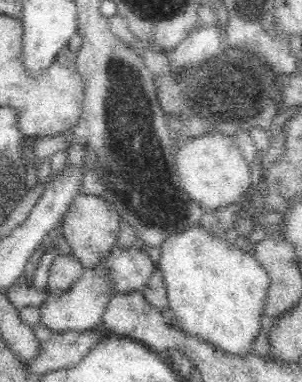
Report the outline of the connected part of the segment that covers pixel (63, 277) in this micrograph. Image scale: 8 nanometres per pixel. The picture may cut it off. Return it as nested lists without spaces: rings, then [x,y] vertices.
[[[59,254],[49,269],[49,279],[46,289],[53,296],[62,296],[78,282],[85,268],[72,254]]]

